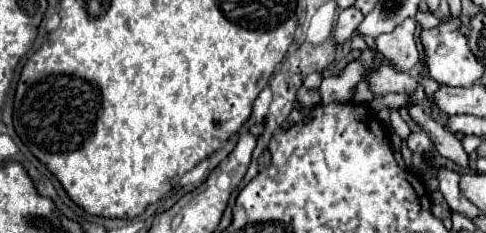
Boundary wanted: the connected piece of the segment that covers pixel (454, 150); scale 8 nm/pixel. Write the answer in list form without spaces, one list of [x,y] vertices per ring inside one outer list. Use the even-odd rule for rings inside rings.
[[[409,103],[407,105],[407,113],[409,117],[429,135],[431,143],[435,145],[437,153],[445,159],[451,159],[453,163],[461,165],[461,167],[469,167],[469,157],[461,147],[461,141],[457,139],[457,135],[453,135],[451,131],[447,131],[441,123],[437,123],[431,115],[425,113],[425,107],[421,103]]]

